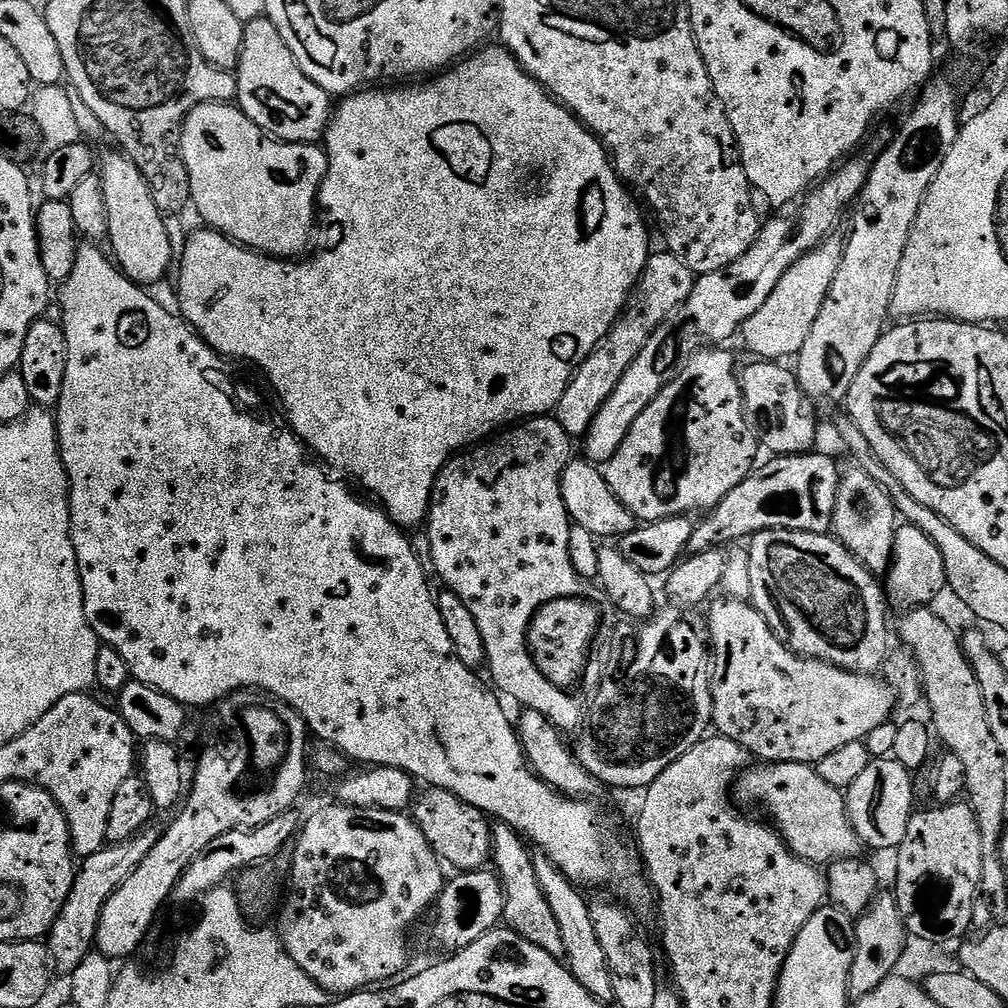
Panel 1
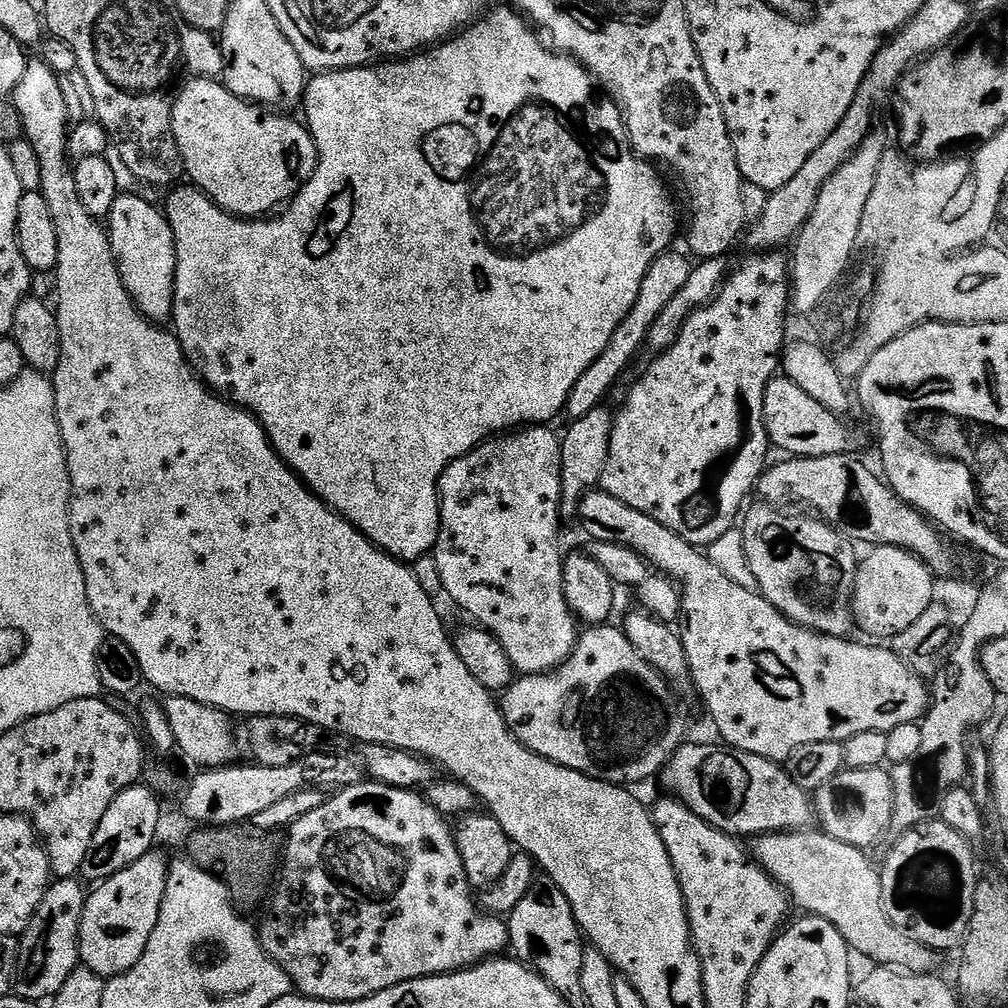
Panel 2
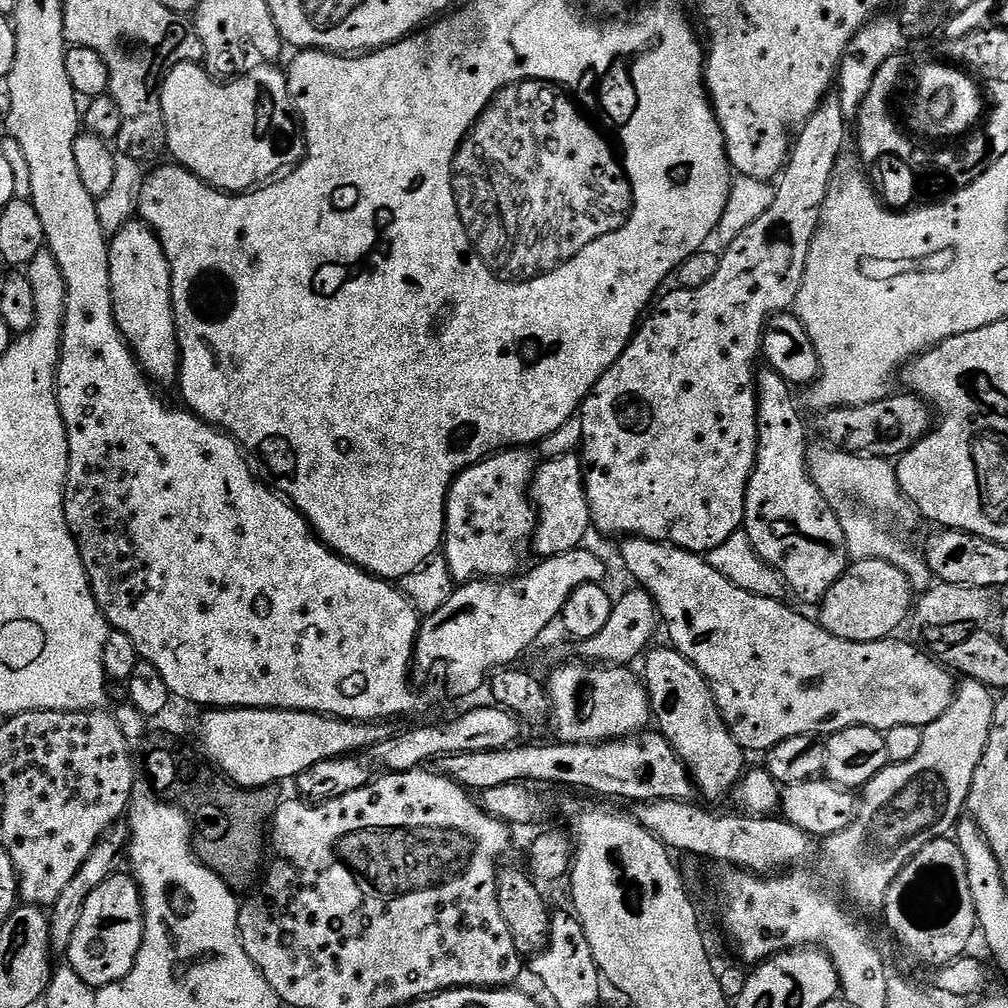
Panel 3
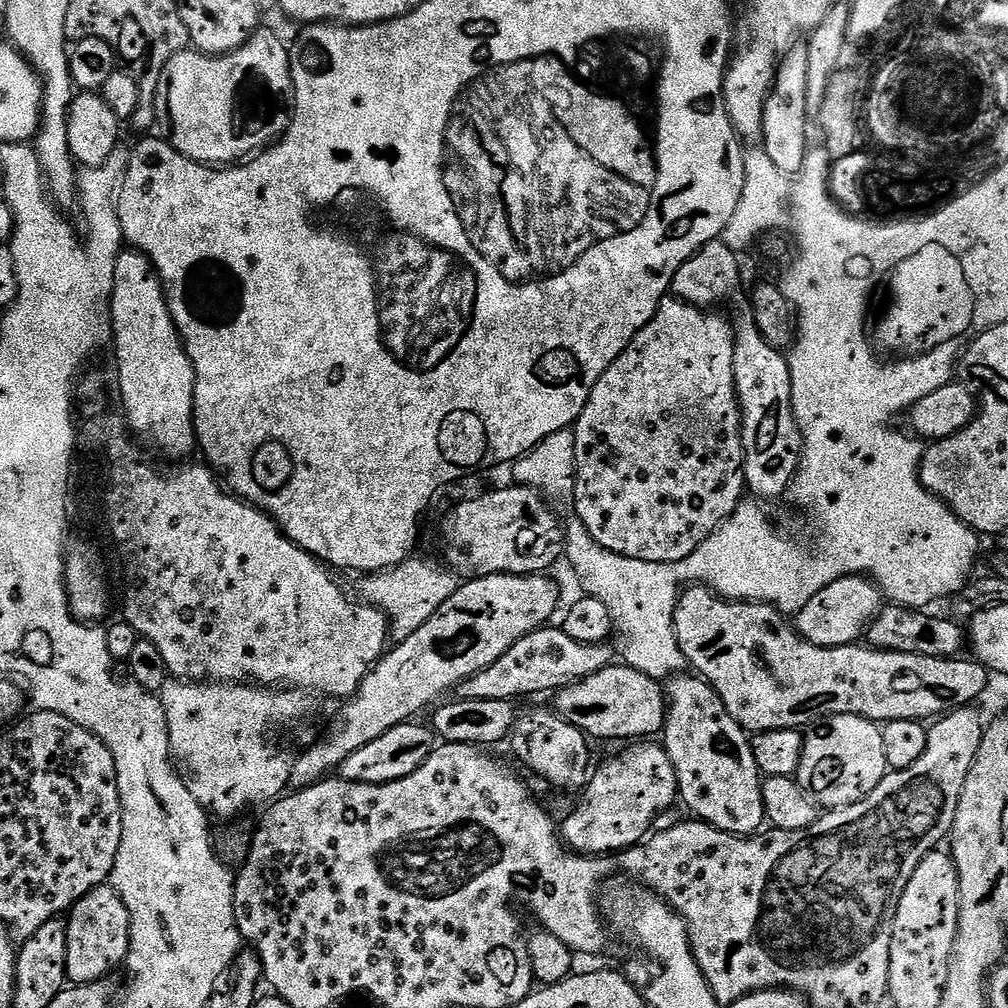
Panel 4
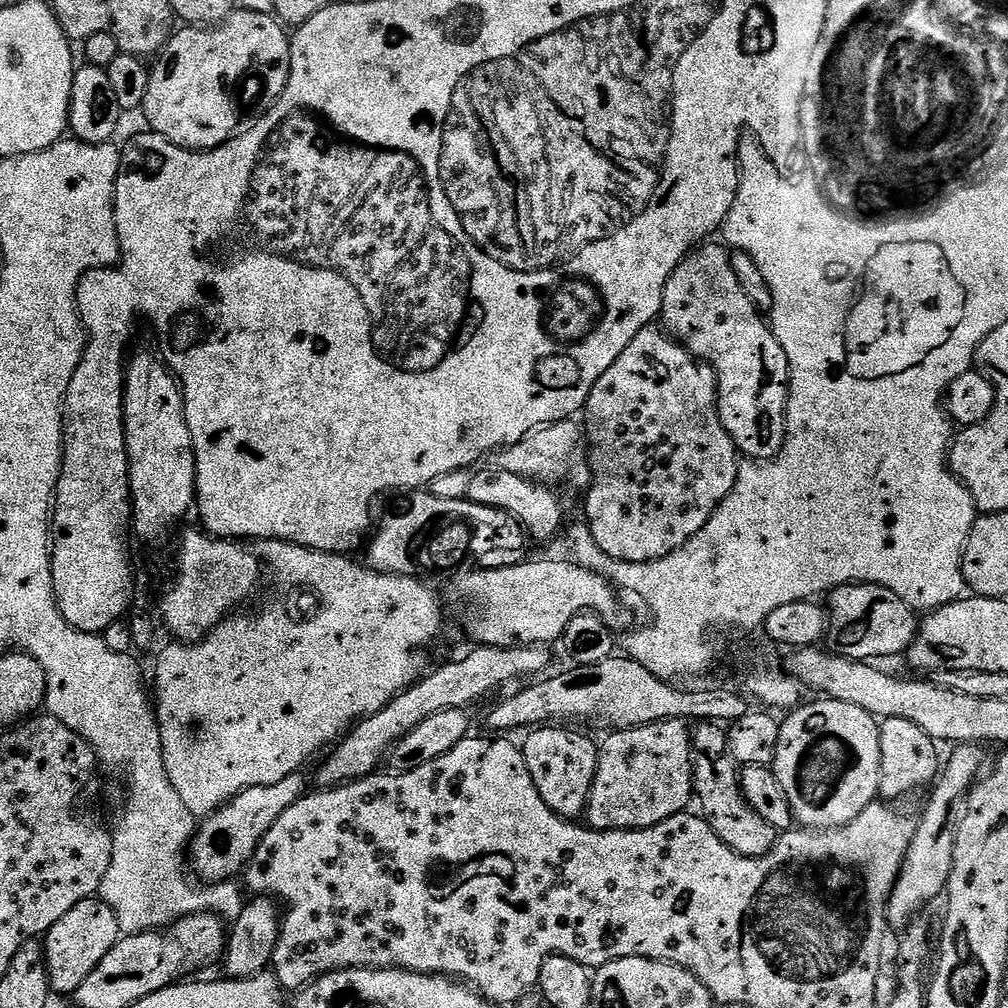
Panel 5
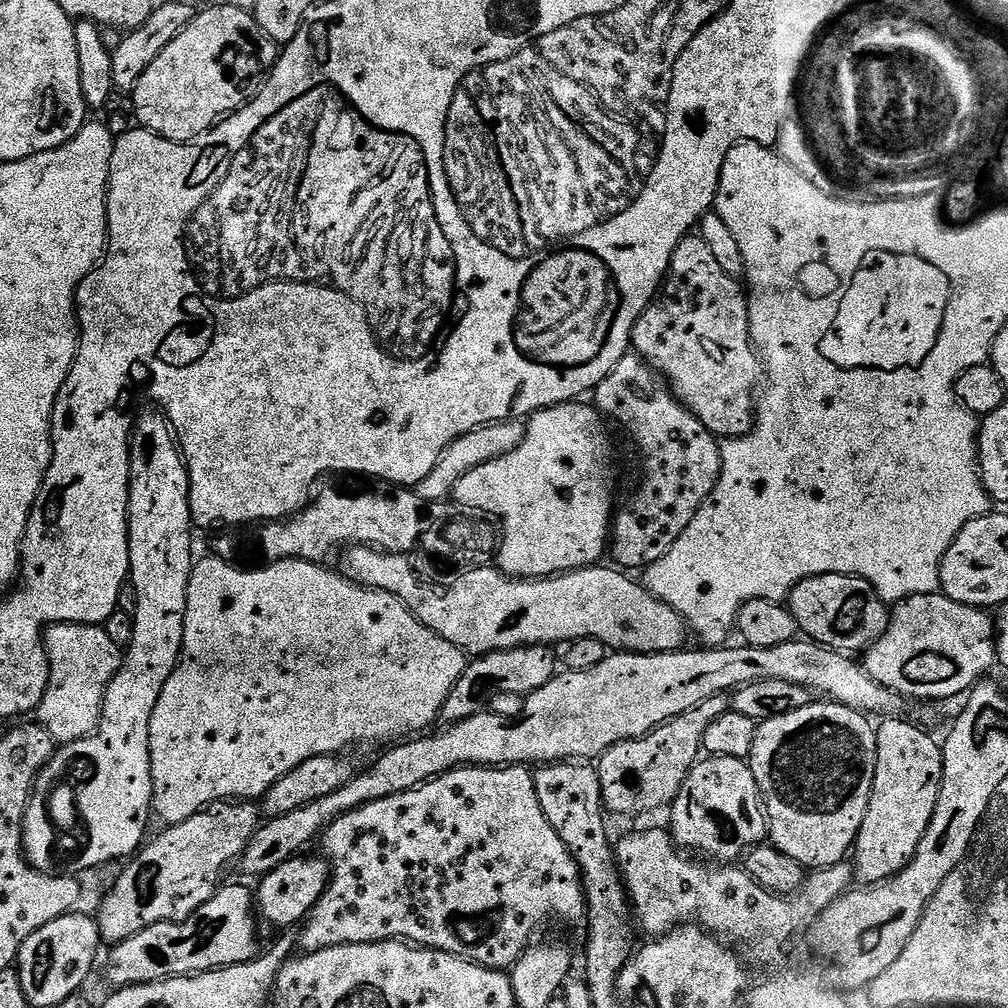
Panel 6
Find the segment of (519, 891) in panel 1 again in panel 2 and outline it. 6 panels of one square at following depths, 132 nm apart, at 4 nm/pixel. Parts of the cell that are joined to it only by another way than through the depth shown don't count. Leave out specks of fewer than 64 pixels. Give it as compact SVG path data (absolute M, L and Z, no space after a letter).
M537 879L526 898L522 898L522 902L508 913L506 923L511 955L521 964L533 968L560 996L579 997L586 940L574 918L570 902L566 902L566 894L562 894L551 880Z

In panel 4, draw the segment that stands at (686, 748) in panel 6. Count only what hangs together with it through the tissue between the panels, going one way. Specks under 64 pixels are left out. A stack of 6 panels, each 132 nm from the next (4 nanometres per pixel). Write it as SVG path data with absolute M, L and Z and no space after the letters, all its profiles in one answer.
M632 742L627 745L625 752L612 756L600 769L593 771L588 777L583 789L584 797L580 805L565 818L564 824L559 825L558 831L567 847L580 853L581 856L603 856L619 854L625 848L633 848L641 843L653 831L656 819L671 806L677 803L676 775L674 766L666 754L663 743L660 742Z

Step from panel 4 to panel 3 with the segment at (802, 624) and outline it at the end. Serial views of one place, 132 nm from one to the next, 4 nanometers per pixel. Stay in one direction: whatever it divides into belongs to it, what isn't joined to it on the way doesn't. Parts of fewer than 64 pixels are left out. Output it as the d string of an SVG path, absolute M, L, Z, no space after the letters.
M858 560L849 563L848 568L830 586L830 590L824 595L824 599L818 605L818 623L821 628L825 628L830 634L834 634L843 640L850 642L878 642L879 640L889 639L904 624L904 619L909 619L910 613L914 608L914 589L912 583L908 581L901 568L894 566L885 560Z

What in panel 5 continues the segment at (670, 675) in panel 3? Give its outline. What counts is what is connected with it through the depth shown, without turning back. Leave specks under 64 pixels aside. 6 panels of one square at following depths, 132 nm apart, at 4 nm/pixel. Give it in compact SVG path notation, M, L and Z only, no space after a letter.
M700 722L692 733L692 786L695 799L700 800L699 811L708 825L738 854L764 856L774 846L776 828L748 805L740 789L740 768L728 752L728 734L719 723Z

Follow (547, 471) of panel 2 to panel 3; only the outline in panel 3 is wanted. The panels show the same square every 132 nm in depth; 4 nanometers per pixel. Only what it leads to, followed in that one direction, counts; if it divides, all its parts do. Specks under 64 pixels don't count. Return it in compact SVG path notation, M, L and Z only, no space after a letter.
M531 447L506 448L479 460L460 473L448 490L448 504L444 507L444 543L442 559L448 563L453 581L467 582L477 578L512 578L520 564L520 551L529 547L536 531L536 510L529 492L532 476L538 467L538 456Z

